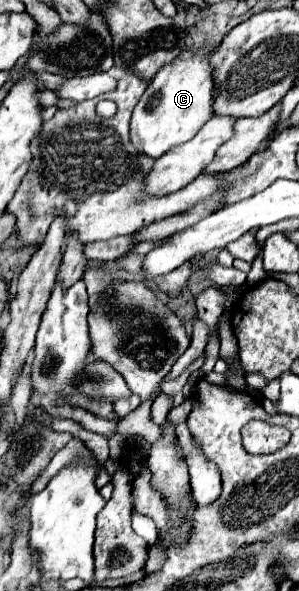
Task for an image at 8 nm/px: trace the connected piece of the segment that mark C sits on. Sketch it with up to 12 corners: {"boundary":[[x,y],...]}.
{"boundary":[[210,52],[180,56],[148,84],[130,142],[150,158],[212,116]]}

